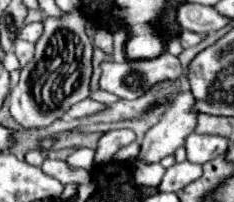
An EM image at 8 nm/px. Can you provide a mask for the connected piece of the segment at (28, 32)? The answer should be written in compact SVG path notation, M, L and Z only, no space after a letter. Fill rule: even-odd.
M31 22L21 30L21 38L27 42L37 42L43 32L43 22Z

